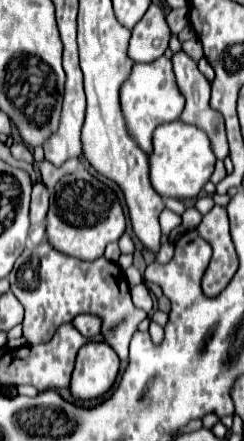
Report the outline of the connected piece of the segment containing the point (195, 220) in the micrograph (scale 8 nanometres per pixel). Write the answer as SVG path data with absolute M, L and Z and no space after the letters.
M187 200L187 210L185 210L185 214L181 216L183 218L183 228L185 230L193 230L193 228L197 228L199 226L199 222L201 222L201 214L191 206L193 204L193 200Z

